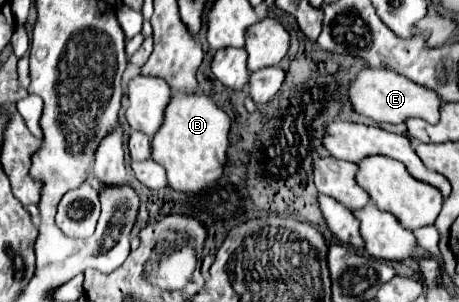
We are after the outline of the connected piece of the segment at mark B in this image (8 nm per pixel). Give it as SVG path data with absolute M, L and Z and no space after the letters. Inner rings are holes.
M173 95L165 111L165 121L151 141L153 159L167 169L169 187L179 193L197 195L219 181L223 177L223 169L227 165L227 149L231 145L229 129L231 117L207 95Z

